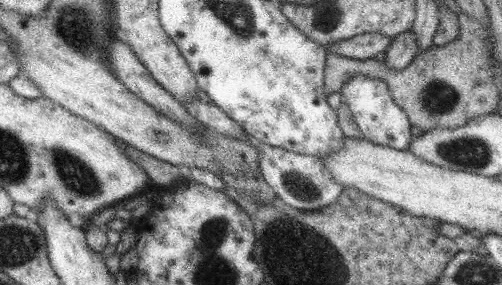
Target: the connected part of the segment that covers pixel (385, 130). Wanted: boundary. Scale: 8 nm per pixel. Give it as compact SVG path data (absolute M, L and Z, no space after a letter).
M352 76L339 87L340 100L347 104L361 138L375 145L387 146L396 150L405 150L411 141L411 125L407 114L391 99L387 85L382 80L373 80L366 76Z

